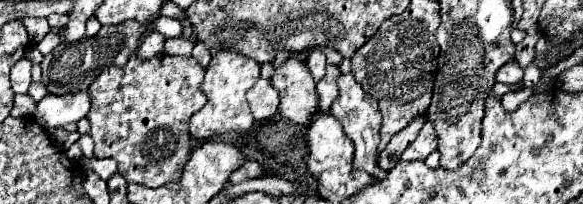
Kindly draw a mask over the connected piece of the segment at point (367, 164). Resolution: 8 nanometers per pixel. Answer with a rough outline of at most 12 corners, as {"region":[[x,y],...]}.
{"region":[[352,73],[338,77],[330,113],[354,141],[352,167],[378,173],[378,103]]}

